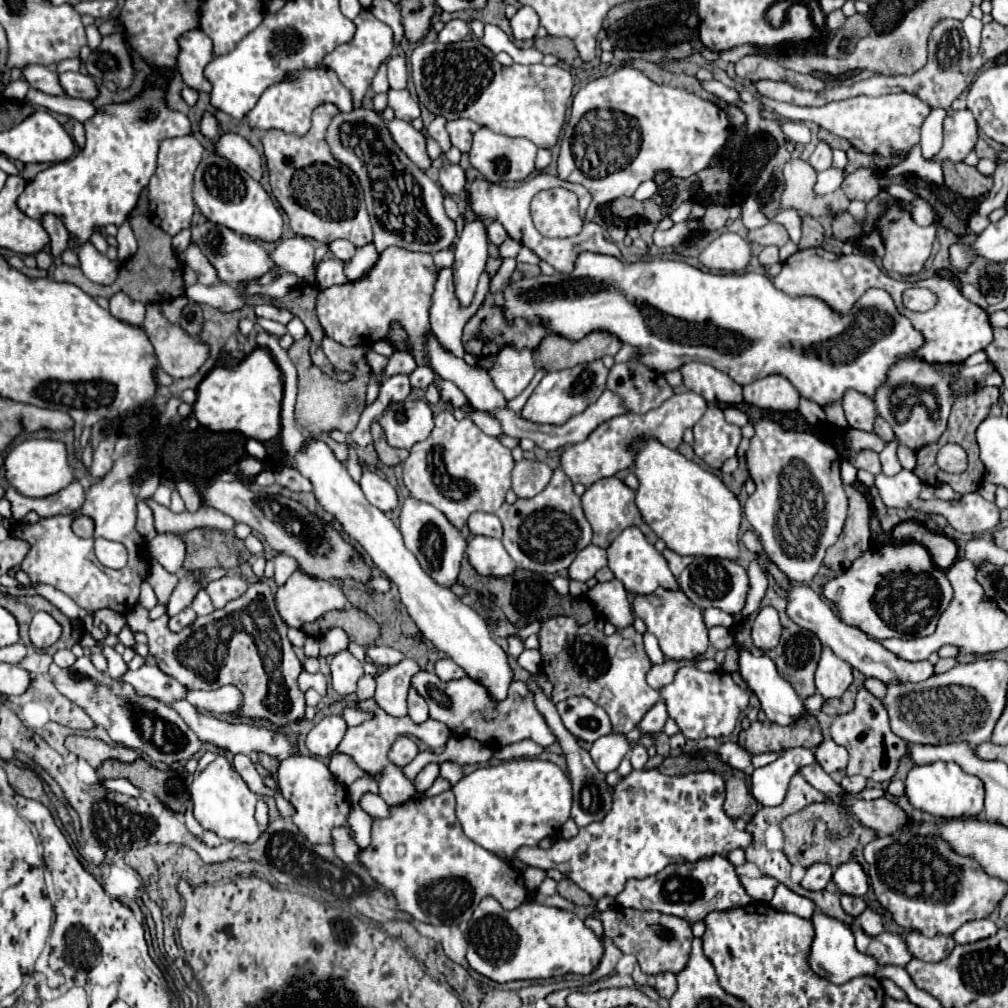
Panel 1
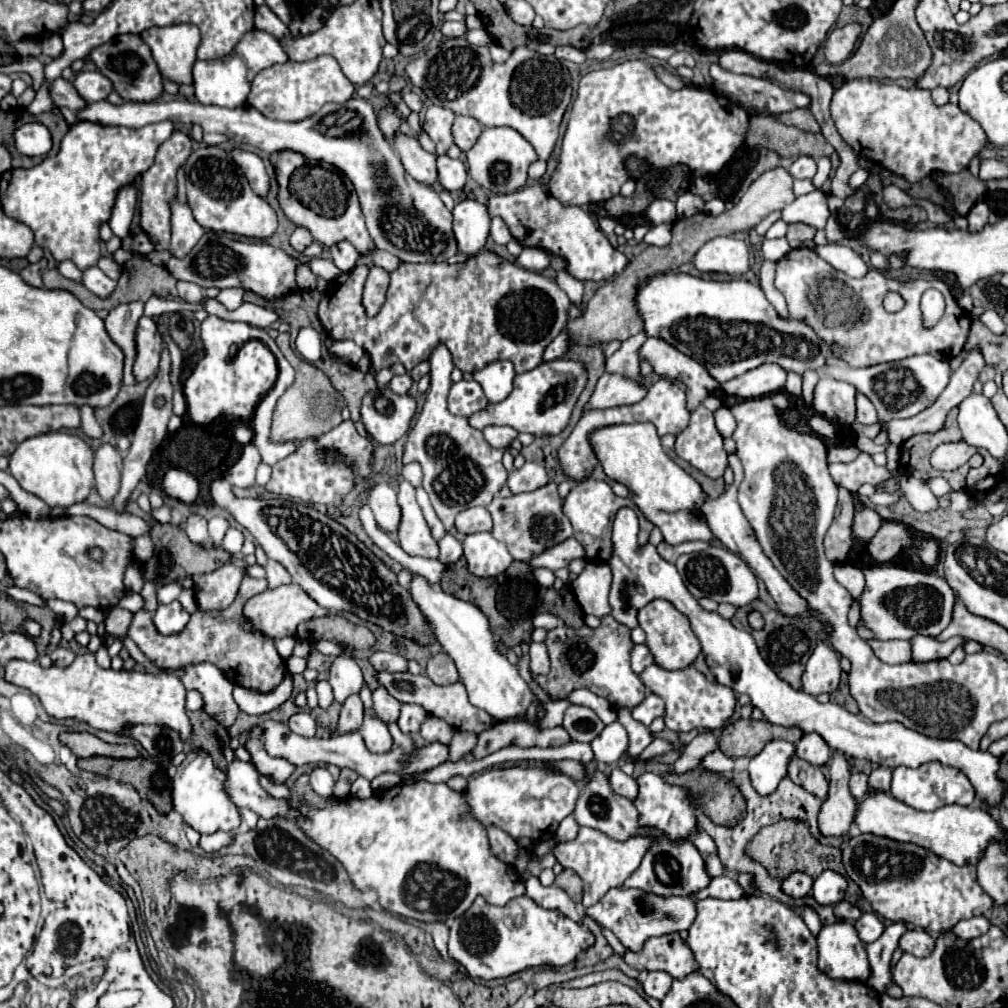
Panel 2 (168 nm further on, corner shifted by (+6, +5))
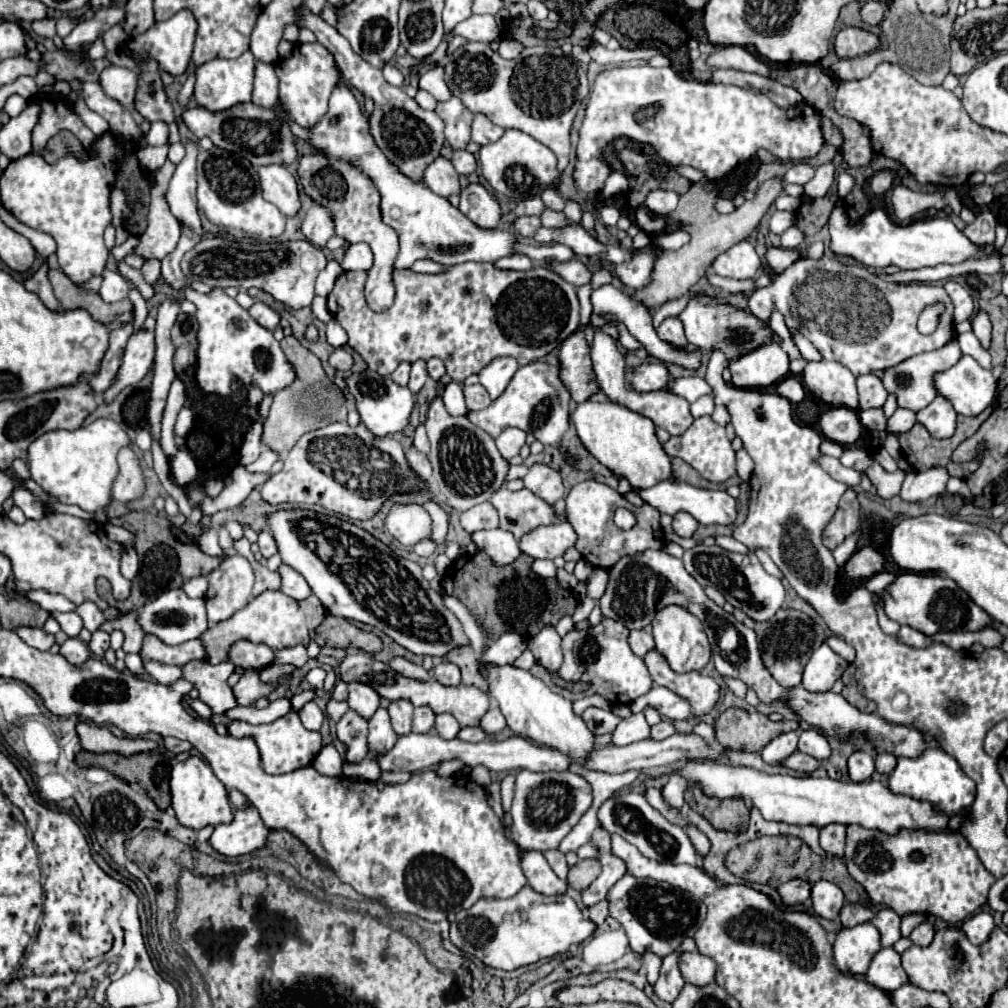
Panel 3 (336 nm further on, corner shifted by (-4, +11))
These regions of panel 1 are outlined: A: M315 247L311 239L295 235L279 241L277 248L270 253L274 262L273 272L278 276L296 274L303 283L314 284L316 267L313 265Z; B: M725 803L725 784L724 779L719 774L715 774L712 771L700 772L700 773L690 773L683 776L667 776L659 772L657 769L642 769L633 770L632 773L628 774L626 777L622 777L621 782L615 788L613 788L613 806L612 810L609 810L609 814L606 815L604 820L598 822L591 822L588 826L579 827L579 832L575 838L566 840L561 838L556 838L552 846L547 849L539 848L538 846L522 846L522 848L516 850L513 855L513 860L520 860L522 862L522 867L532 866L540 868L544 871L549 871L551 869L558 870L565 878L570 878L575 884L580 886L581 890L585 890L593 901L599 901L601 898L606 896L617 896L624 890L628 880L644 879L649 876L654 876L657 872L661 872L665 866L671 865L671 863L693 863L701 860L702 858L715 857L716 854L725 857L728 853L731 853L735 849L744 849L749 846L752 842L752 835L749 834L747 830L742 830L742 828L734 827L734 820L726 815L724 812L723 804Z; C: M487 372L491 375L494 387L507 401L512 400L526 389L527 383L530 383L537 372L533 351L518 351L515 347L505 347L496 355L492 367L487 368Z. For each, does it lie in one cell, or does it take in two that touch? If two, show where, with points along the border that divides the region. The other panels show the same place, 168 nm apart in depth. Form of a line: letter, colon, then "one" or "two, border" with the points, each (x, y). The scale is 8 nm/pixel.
A: one
B: one
C: one

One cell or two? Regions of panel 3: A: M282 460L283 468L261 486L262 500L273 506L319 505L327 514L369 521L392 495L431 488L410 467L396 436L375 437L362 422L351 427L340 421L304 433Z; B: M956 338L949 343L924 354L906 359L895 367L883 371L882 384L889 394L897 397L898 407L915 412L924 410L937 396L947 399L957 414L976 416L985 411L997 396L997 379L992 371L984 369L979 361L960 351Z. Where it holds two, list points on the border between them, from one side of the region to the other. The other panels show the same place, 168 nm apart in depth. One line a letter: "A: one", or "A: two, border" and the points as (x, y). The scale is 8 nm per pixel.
A: one
B: two, border (963, 355), (953, 365), (944, 370), (937, 371), (932, 376), (932, 387), (937, 395)

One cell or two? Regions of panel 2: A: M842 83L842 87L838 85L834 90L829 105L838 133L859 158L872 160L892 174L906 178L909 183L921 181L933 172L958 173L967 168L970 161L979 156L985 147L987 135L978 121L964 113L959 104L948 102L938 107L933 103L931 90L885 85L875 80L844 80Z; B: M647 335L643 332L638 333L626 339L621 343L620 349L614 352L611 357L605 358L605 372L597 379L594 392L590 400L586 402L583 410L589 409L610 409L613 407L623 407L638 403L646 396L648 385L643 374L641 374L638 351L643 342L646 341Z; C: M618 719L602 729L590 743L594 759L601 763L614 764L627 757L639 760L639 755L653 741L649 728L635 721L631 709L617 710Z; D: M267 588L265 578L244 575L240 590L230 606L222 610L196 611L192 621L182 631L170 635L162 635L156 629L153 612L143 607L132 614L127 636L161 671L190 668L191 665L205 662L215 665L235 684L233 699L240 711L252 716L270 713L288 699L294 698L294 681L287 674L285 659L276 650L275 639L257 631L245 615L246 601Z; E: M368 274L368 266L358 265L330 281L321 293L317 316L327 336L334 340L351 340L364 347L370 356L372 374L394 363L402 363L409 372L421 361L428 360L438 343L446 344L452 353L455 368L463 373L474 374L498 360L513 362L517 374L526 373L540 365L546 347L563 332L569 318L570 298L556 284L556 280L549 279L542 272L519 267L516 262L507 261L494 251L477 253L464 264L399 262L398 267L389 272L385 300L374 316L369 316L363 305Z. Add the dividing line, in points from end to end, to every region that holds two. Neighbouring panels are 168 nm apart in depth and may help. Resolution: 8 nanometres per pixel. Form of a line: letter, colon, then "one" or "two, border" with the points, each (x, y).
A: one
B: two, border (605, 372), (617, 373), (636, 380), (647, 387)
C: two, border (617, 721), (625, 728), (627, 735), (627, 745), (624, 754), (626, 756)
D: two, border (287, 674), (272, 691), (267, 693), (257, 692), (239, 684), (235, 685)
E: one

